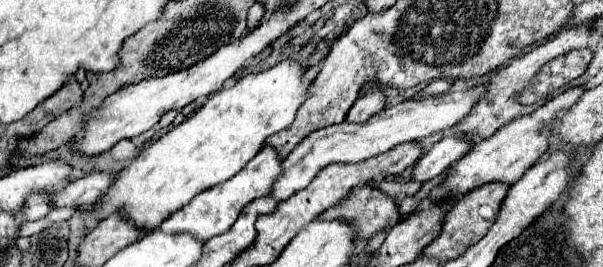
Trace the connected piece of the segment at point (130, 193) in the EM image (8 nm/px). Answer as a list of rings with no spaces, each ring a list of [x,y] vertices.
[[[286,59],[266,71],[246,75],[234,87],[208,97],[192,117],[144,147],[140,157],[118,173],[118,179],[98,203],[100,219],[122,207],[136,227],[156,229],[196,193],[236,175],[264,147],[270,135],[294,121],[300,103],[308,99],[312,87],[312,81],[304,77],[306,69],[296,59]]]

